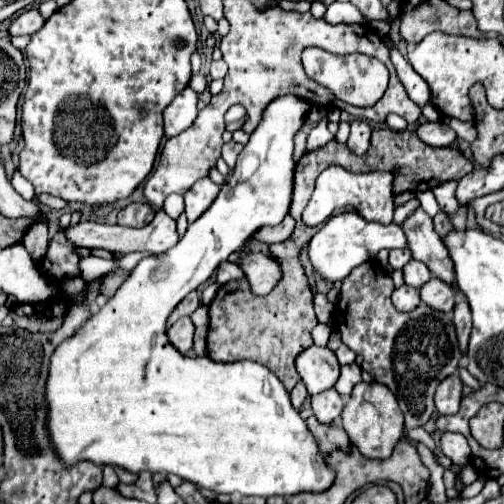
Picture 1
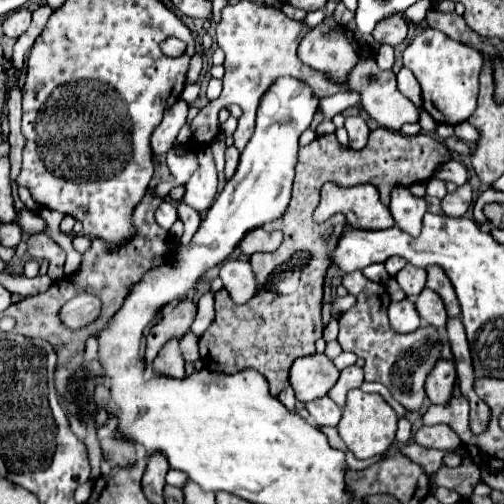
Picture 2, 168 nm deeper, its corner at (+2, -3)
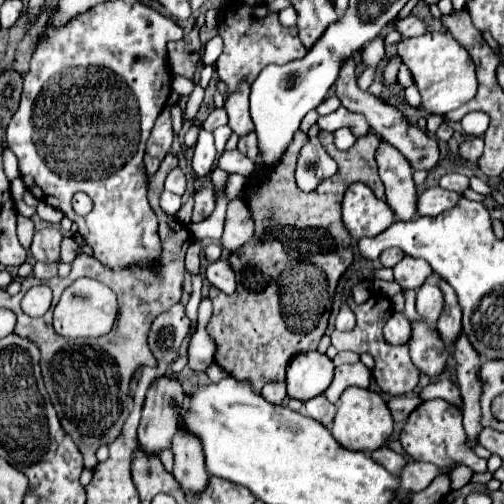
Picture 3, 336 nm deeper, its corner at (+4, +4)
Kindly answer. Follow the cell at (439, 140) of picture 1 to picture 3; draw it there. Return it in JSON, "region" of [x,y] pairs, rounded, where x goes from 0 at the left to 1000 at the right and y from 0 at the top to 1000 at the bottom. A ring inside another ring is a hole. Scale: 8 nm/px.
{"region":[[[923,274],[911,286],[911,310],[923,317],[946,317],[958,306],[958,274]]]}

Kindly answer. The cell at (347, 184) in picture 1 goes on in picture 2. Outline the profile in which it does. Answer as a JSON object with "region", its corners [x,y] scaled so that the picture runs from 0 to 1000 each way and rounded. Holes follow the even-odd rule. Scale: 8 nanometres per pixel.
{"region":[[[645,363],[637,403],[625,419],[625,438],[645,438],[661,423],[681,423],[700,454],[772,454],[784,446],[776,419],[752,399],[752,379],[740,367],[673,371]]]}

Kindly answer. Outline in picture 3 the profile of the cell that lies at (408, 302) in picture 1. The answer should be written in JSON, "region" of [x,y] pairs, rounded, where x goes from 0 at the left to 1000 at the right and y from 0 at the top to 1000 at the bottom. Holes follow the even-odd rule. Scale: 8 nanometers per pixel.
{"region":[[[780,619],[760,651],[760,667],[772,683],[800,683],[815,667],[815,635],[800,619]]]}

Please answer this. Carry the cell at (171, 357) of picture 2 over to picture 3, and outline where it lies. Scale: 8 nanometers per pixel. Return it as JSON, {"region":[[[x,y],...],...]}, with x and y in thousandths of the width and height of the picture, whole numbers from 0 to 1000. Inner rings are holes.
{"region":[[[312,746],[296,766],[276,841],[276,881],[288,901],[315,901],[339,889],[339,873],[351,857],[347,817],[339,817],[339,794],[363,794],[363,762],[351,746]]]}

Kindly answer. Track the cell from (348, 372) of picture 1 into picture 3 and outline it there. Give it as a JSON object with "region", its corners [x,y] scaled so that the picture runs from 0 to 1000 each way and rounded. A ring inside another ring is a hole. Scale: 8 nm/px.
{"region":[[[708,718],[708,722],[677,722],[677,726],[665,730],[665,750],[661,750],[657,766],[645,774],[645,786],[661,802],[669,802],[669,794],[677,790],[677,782],[681,782],[681,774],[688,766],[728,770],[732,754],[736,754],[736,738],[716,718]]]}

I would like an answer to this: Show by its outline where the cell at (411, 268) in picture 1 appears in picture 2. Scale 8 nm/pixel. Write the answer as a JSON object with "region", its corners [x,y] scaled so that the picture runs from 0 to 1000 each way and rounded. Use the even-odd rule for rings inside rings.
{"region":[[[804,526],[788,546],[784,546],[792,569],[815,589],[823,593],[839,573],[843,573],[843,558],[847,558],[847,538],[835,530],[819,530],[819,526]]]}

